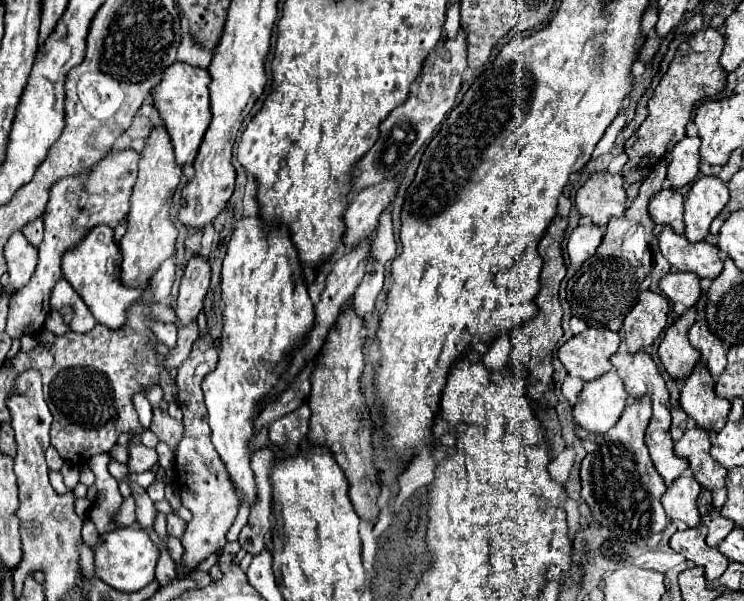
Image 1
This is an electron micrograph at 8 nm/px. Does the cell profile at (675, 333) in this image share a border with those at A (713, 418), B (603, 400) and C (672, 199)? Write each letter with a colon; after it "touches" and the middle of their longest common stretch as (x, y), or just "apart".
A: touches (692, 370)
B: apart
C: apart

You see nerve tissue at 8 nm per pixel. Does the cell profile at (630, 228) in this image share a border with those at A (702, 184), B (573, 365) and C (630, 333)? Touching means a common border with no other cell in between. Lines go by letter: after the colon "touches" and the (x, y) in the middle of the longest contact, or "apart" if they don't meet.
A: apart
B: touches (605, 328)
C: touches (629, 312)

